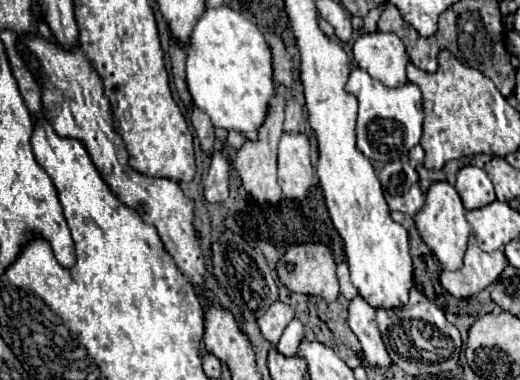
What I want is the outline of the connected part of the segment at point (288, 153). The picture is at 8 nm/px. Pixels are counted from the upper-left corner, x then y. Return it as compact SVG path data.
M283 133L279 141L279 185L283 195L303 201L313 183L313 167L309 159L311 147L305 135Z

